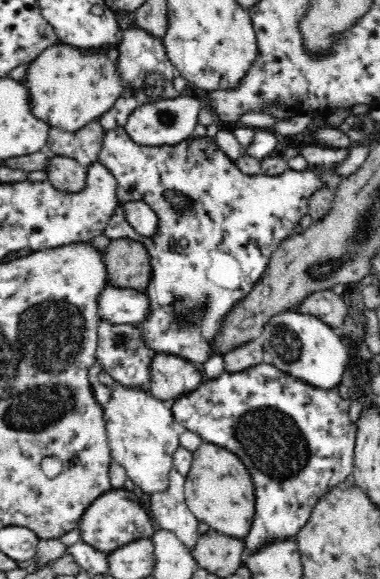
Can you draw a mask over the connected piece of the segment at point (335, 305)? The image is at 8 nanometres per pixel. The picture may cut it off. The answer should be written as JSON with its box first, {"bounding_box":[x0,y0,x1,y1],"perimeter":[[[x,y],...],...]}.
{"bounding_box":[297,289,346,331],"perimeter":[[[326,289],[309,294],[298,304],[297,311],[311,314],[330,328],[339,331],[346,316],[346,304],[342,295],[336,295],[331,289]]]}

